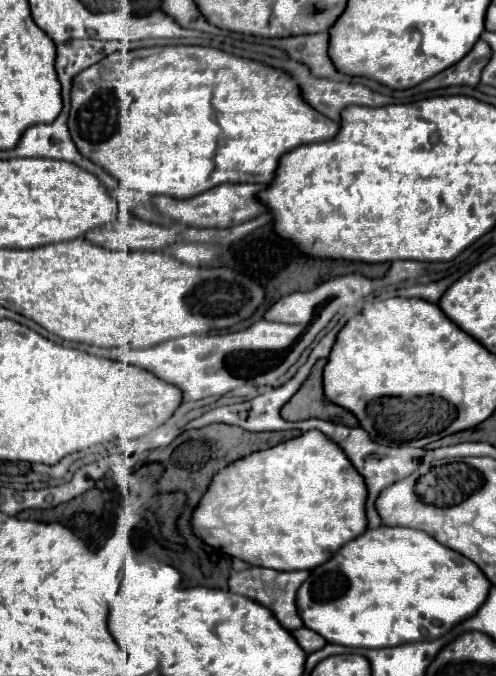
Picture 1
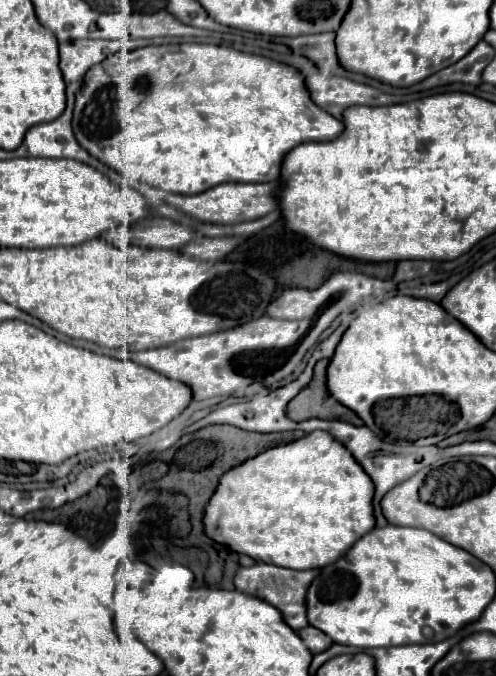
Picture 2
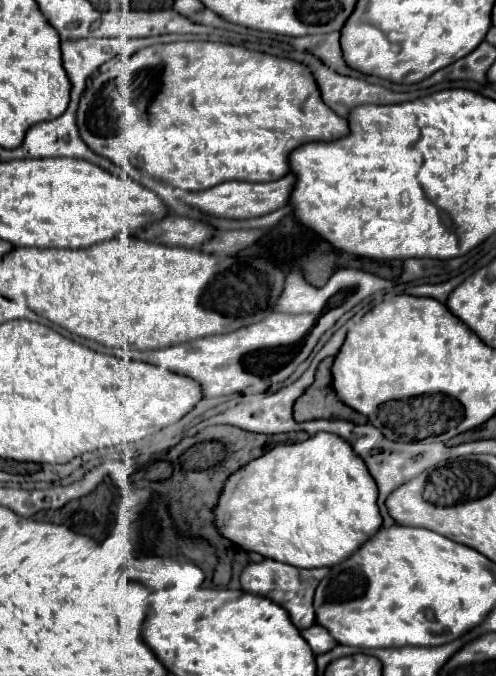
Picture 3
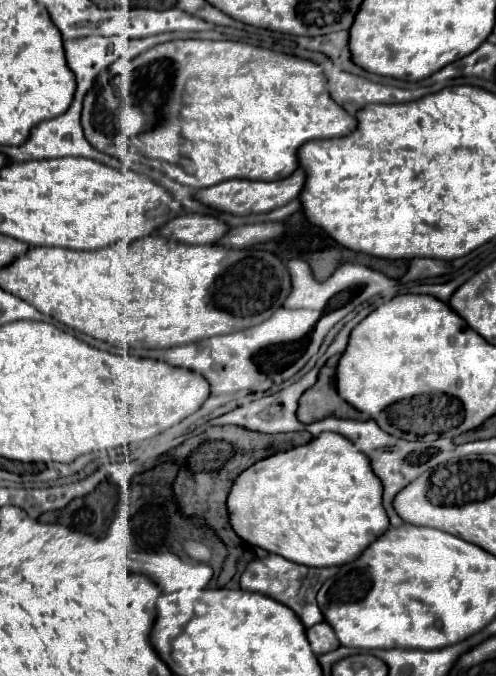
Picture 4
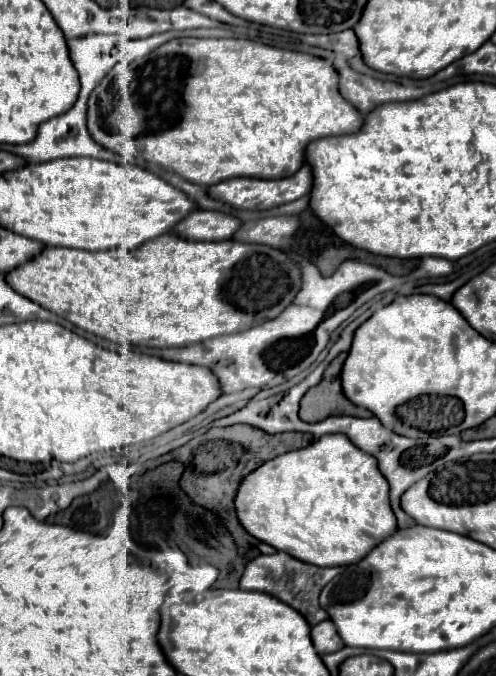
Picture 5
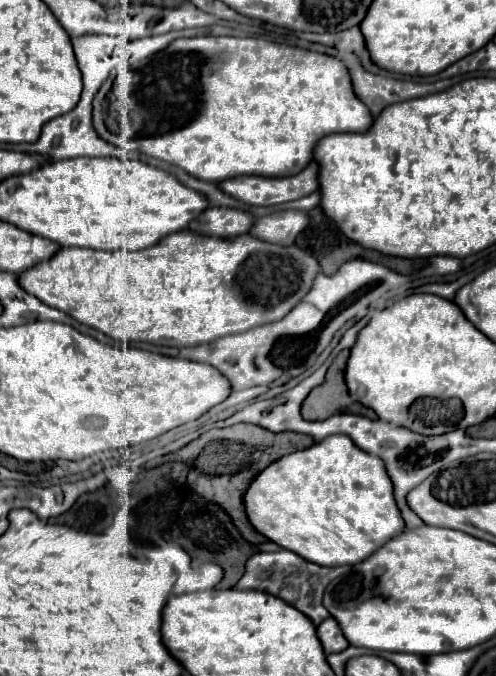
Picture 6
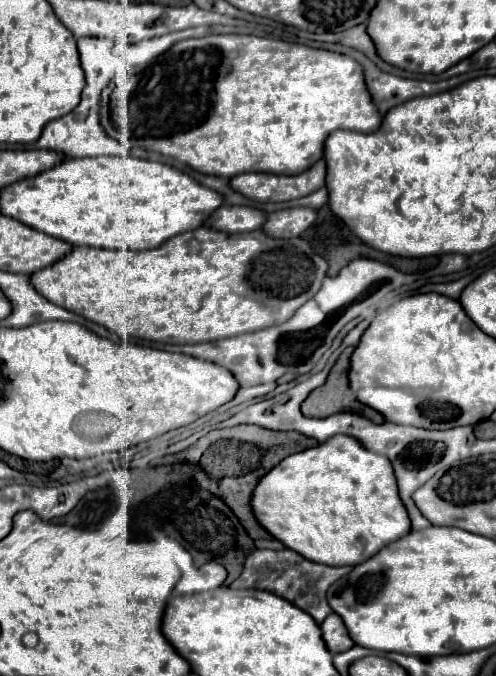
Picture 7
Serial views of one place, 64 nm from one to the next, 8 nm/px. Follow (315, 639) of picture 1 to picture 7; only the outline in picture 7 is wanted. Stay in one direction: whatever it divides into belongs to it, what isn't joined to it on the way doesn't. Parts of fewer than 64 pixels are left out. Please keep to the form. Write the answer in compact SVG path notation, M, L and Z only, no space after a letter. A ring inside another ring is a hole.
M330 614L320 624L320 630L322 630L322 638L324 638L326 648L330 650L330 654L338 654L338 652L350 650L354 646L354 642L350 640L350 636L346 632L346 626L342 624L338 614Z

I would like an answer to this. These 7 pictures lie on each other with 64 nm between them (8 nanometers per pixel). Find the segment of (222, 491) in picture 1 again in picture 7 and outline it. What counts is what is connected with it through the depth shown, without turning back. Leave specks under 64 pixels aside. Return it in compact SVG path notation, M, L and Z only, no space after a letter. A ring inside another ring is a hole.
M332 436L328 442L284 458L262 476L258 488L254 488L250 506L258 524L286 548L326 566L360 564L390 540L398 540L398 536L410 532L410 518L398 496L398 484L390 460L362 448L362 444L352 436Z

